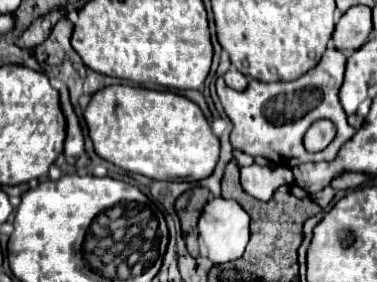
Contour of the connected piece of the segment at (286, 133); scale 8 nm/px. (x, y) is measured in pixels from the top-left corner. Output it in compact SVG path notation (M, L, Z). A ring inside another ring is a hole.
M328 45L318 67L314 67L312 71L290 83L282 81L260 83L252 79L244 91L234 91L220 77L216 81L216 93L220 97L220 103L228 119L232 121L232 131L230 131L232 147L252 157L264 155L268 161L282 167L296 167L308 161L332 161L338 149L346 143L346 139L350 139L356 133L356 129L348 125L344 109L340 107L338 101L338 91L344 79L344 65L346 57L342 55L342 51L336 51L332 45ZM318 119L332 121L338 133L336 139L326 149L318 153L308 153L302 145L302 137L306 129Z

